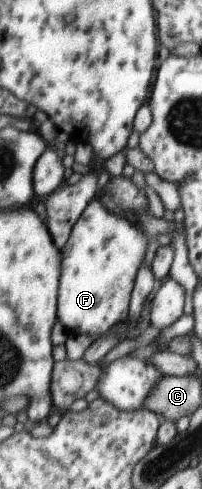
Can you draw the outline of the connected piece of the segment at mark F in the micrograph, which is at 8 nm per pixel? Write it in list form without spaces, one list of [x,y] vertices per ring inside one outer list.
[[[93,198],[77,221],[72,225],[69,237],[63,247],[65,249],[65,273],[61,273],[61,301],[57,301],[57,317],[61,317],[61,325],[68,334],[101,335],[109,331],[117,321],[125,319],[129,293],[135,287],[136,275],[147,249],[146,235],[139,229],[137,223],[127,221]]]

